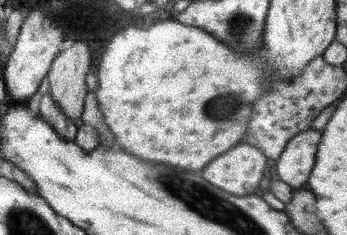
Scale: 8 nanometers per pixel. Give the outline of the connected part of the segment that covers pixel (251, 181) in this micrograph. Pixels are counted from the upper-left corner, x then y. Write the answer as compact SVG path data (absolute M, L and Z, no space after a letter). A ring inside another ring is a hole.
M240 143L208 164L202 176L234 196L252 194L267 169L267 156L254 145Z

